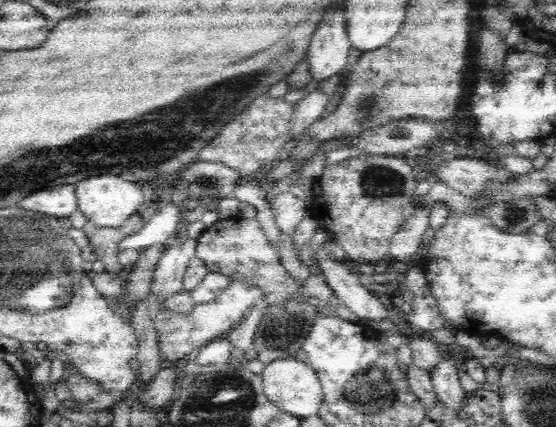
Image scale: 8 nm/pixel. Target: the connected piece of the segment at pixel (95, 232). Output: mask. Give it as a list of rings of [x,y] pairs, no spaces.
[[[138,213],[138,215],[131,215],[120,226],[112,228],[99,227],[89,220],[84,223],[82,230],[97,255],[99,268],[107,273],[122,275],[123,270],[117,260],[119,251],[116,245],[118,241],[137,231],[143,225],[143,222],[144,220]]]

